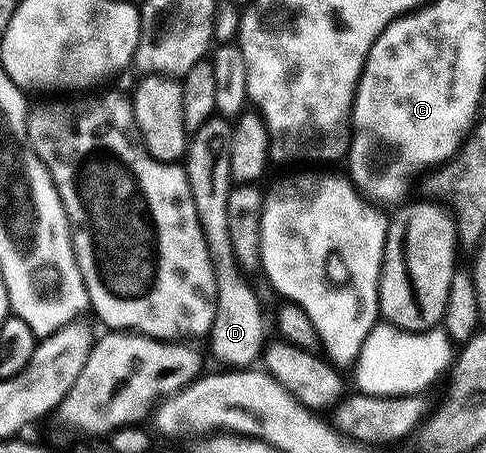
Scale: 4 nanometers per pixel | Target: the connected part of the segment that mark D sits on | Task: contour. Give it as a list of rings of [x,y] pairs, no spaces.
[[[213,116],[190,138],[185,154],[185,168],[189,179],[189,191],[193,191],[193,207],[197,207],[197,219],[205,235],[209,259],[213,263],[213,275],[217,283],[217,299],[213,327],[209,334],[211,353],[227,369],[246,369],[260,360],[265,348],[263,341],[263,305],[255,294],[255,289],[246,281],[244,270],[239,268],[233,255],[233,239],[229,239],[229,195],[233,188],[231,180],[231,127],[226,117]]]

